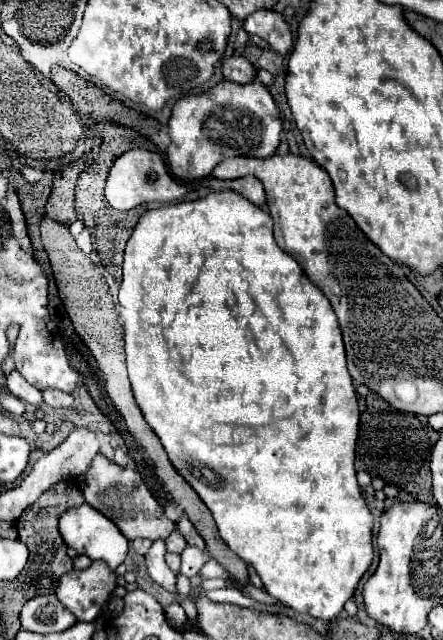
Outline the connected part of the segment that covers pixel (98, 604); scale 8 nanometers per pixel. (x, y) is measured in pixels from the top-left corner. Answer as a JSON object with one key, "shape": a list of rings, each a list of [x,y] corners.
{"shape":[[[94,561],[84,571],[72,569],[62,575],[56,587],[56,597],[68,611],[76,615],[78,621],[94,621],[114,587],[114,571],[108,571],[106,563]]]}

